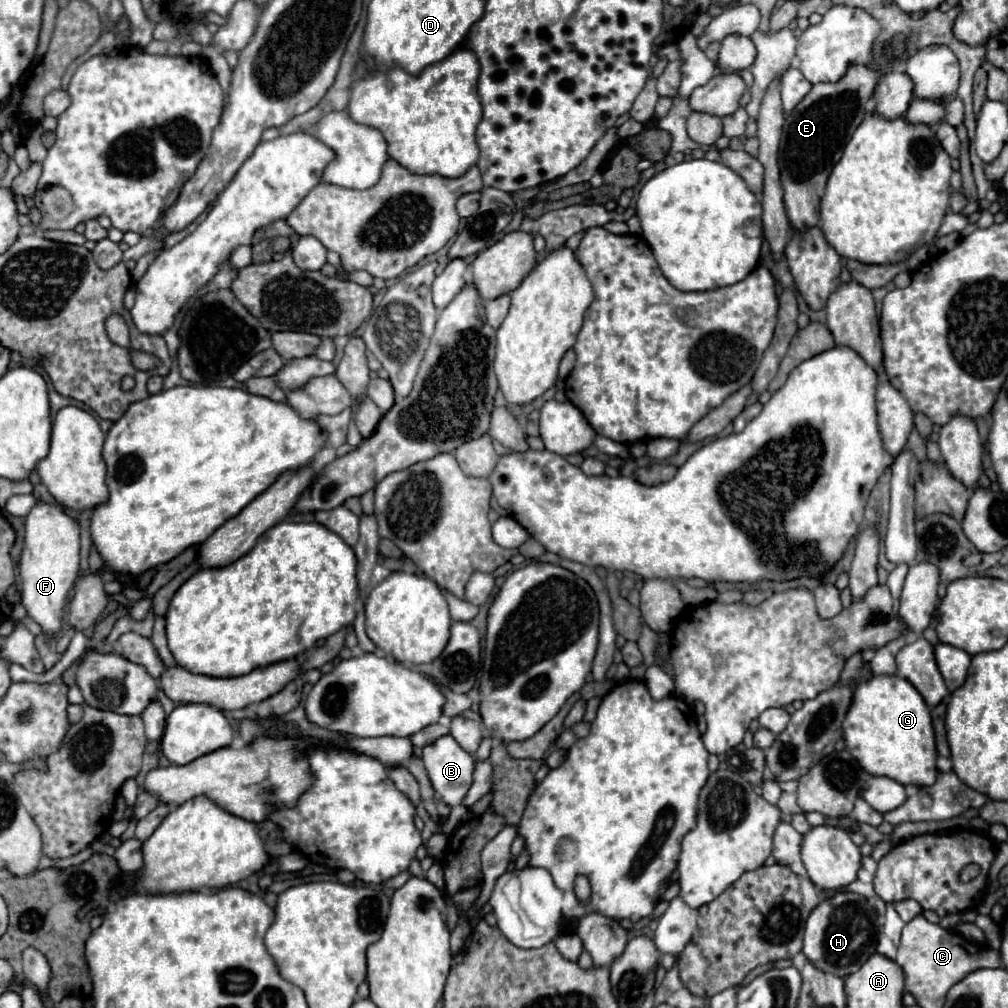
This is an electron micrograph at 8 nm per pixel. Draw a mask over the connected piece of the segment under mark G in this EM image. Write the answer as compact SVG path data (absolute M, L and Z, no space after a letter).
M872 676L868 684L860 684L856 688L856 700L852 700L852 708L848 710L848 716L844 718L844 740L848 752L858 760L858 764L872 776L888 776L904 786L932 786L938 778L938 766L936 766L936 740L934 740L934 728L930 710L924 702L924 698L908 684L908 680L898 676Z

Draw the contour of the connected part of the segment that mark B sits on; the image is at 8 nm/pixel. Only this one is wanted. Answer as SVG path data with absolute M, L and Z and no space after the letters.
M450 734L438 738L434 744L426 746L424 750L424 766L426 766L426 772L428 772L428 778L436 790L436 794L446 802L450 804L451 812L446 819L446 822L440 825L440 832L450 836L462 823L470 819L469 810L462 804L462 798L466 796L470 784L472 784L472 772L474 772L474 758L472 754L464 752L456 740L452 740Z

